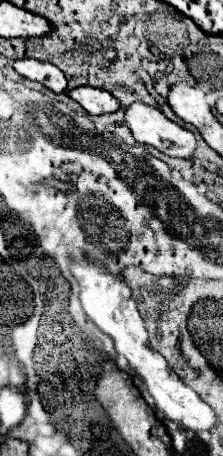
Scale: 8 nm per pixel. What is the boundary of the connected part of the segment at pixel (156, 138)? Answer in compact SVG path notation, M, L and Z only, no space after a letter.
M132 103L126 109L126 125L138 143L152 145L168 157L192 159L198 147L192 131L170 121L158 107L146 103Z

